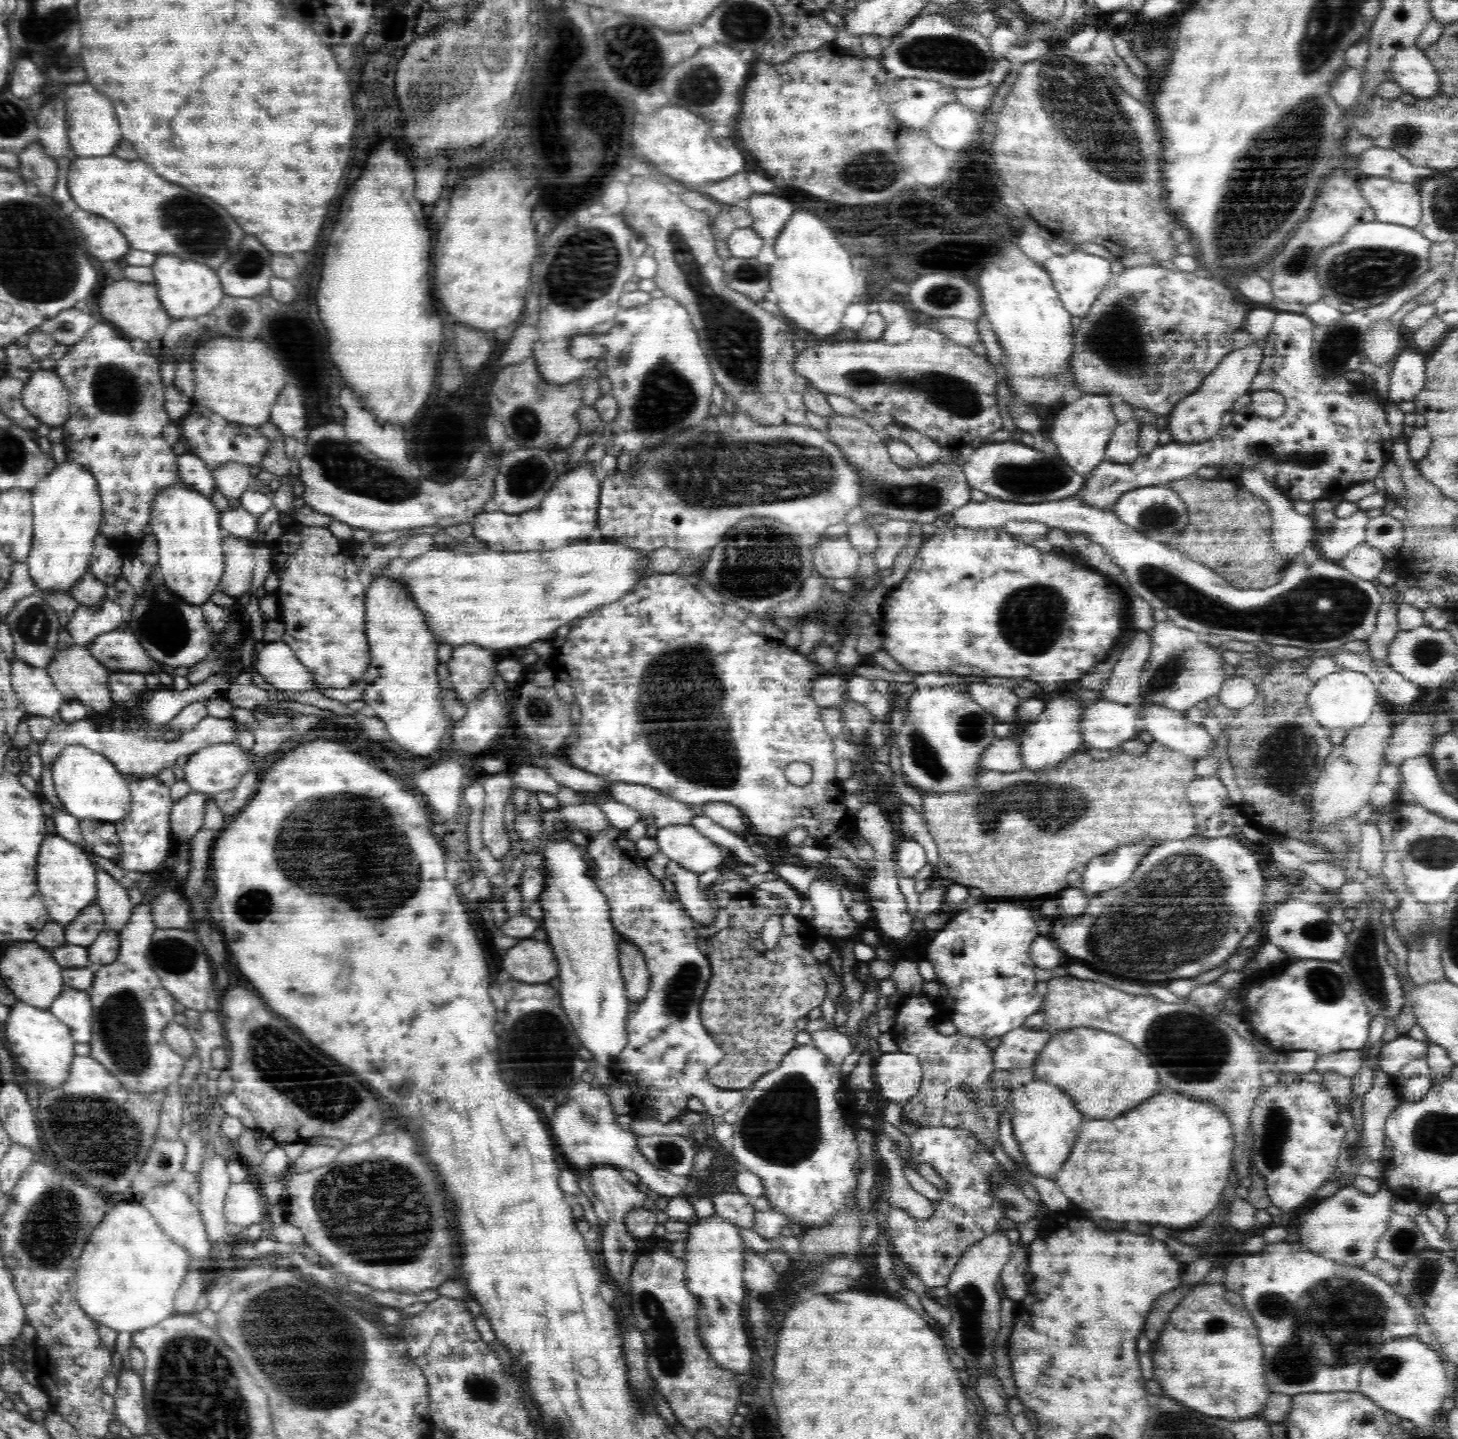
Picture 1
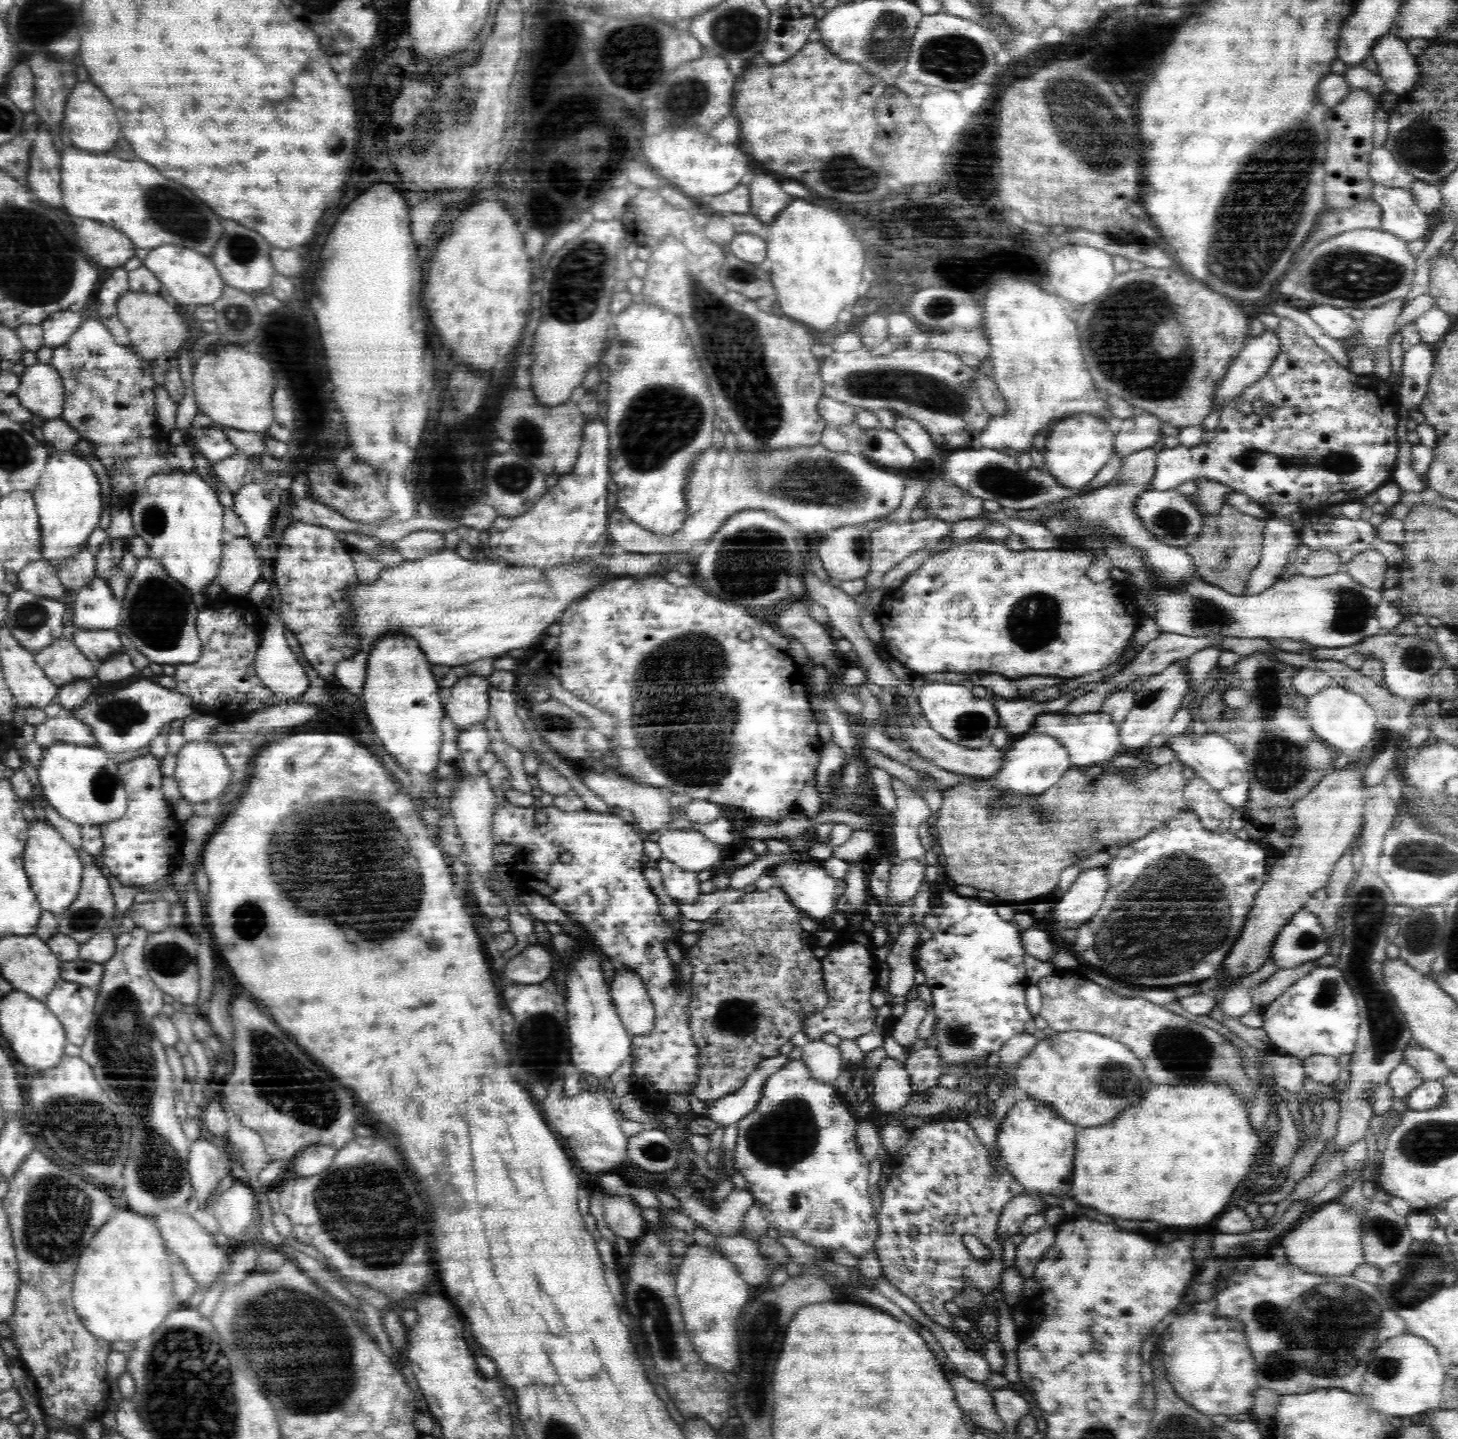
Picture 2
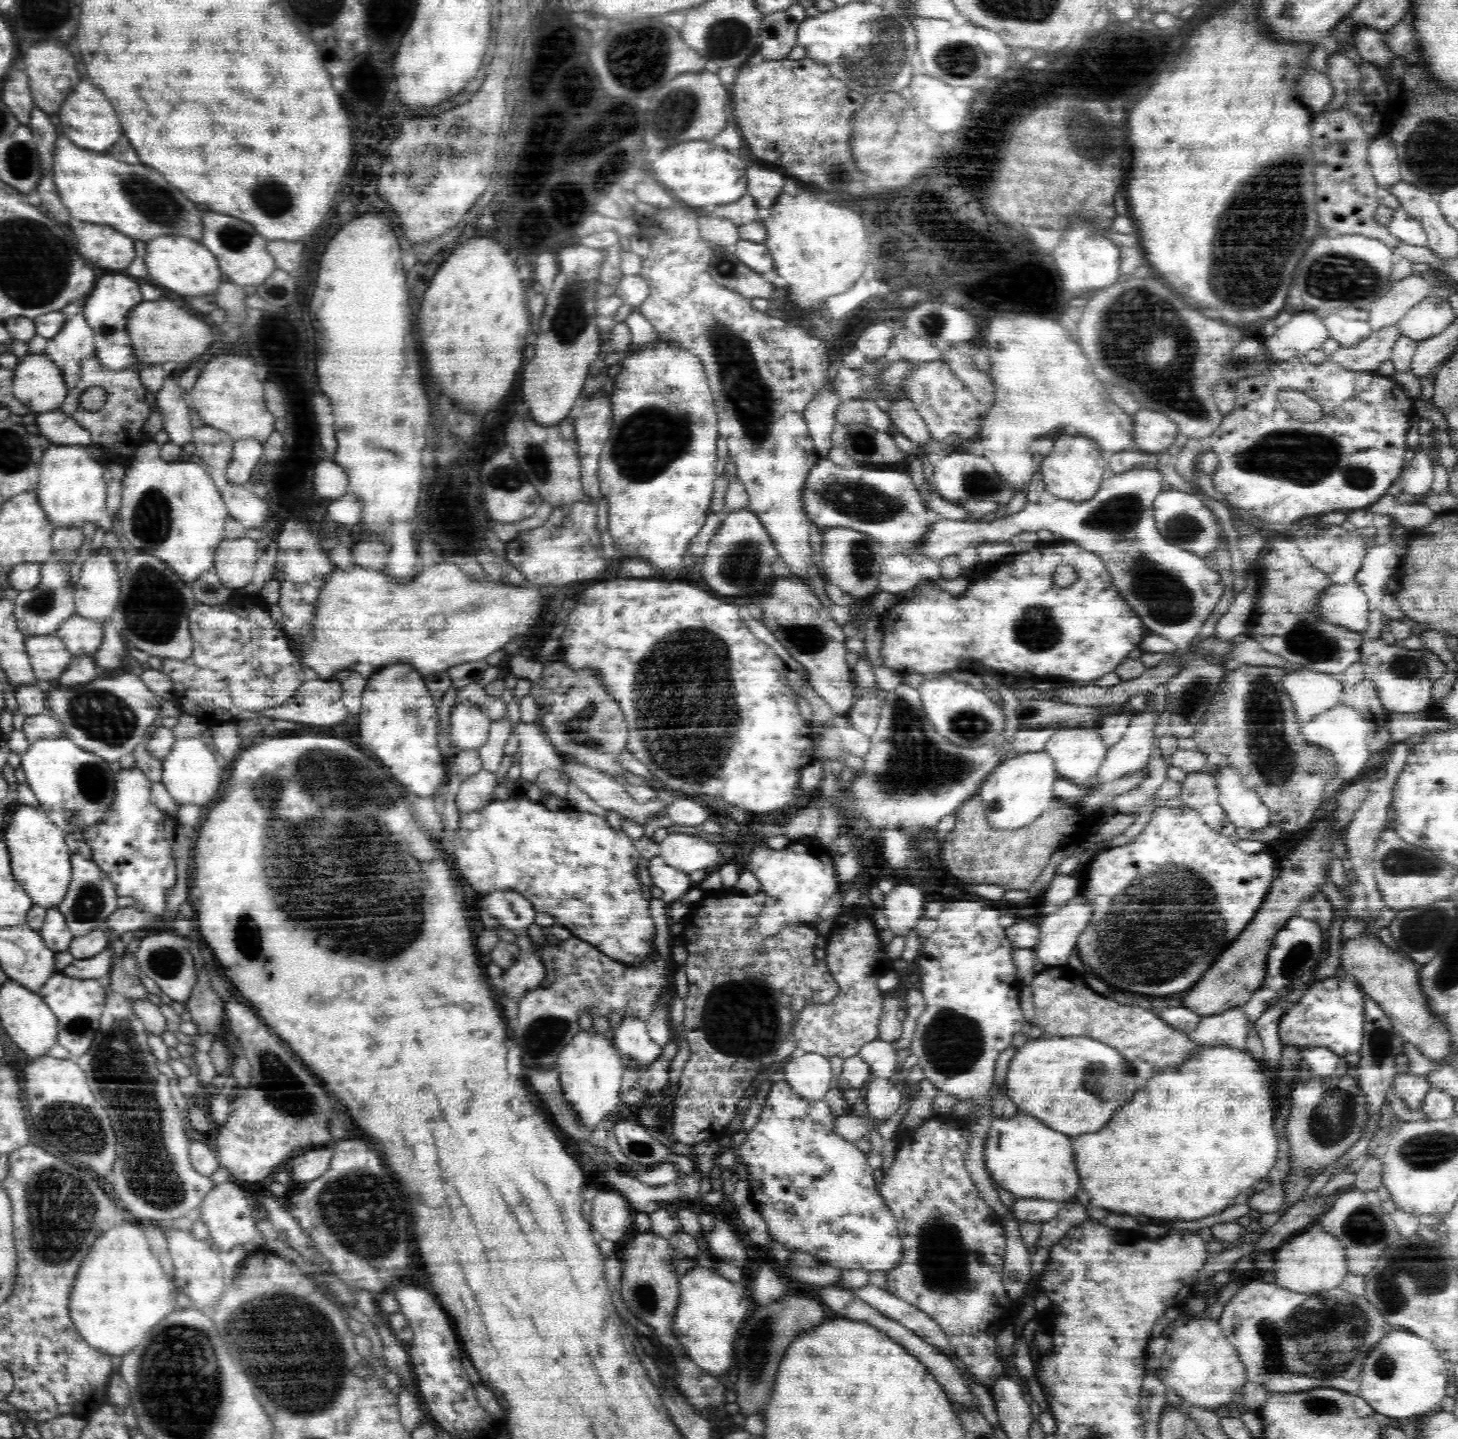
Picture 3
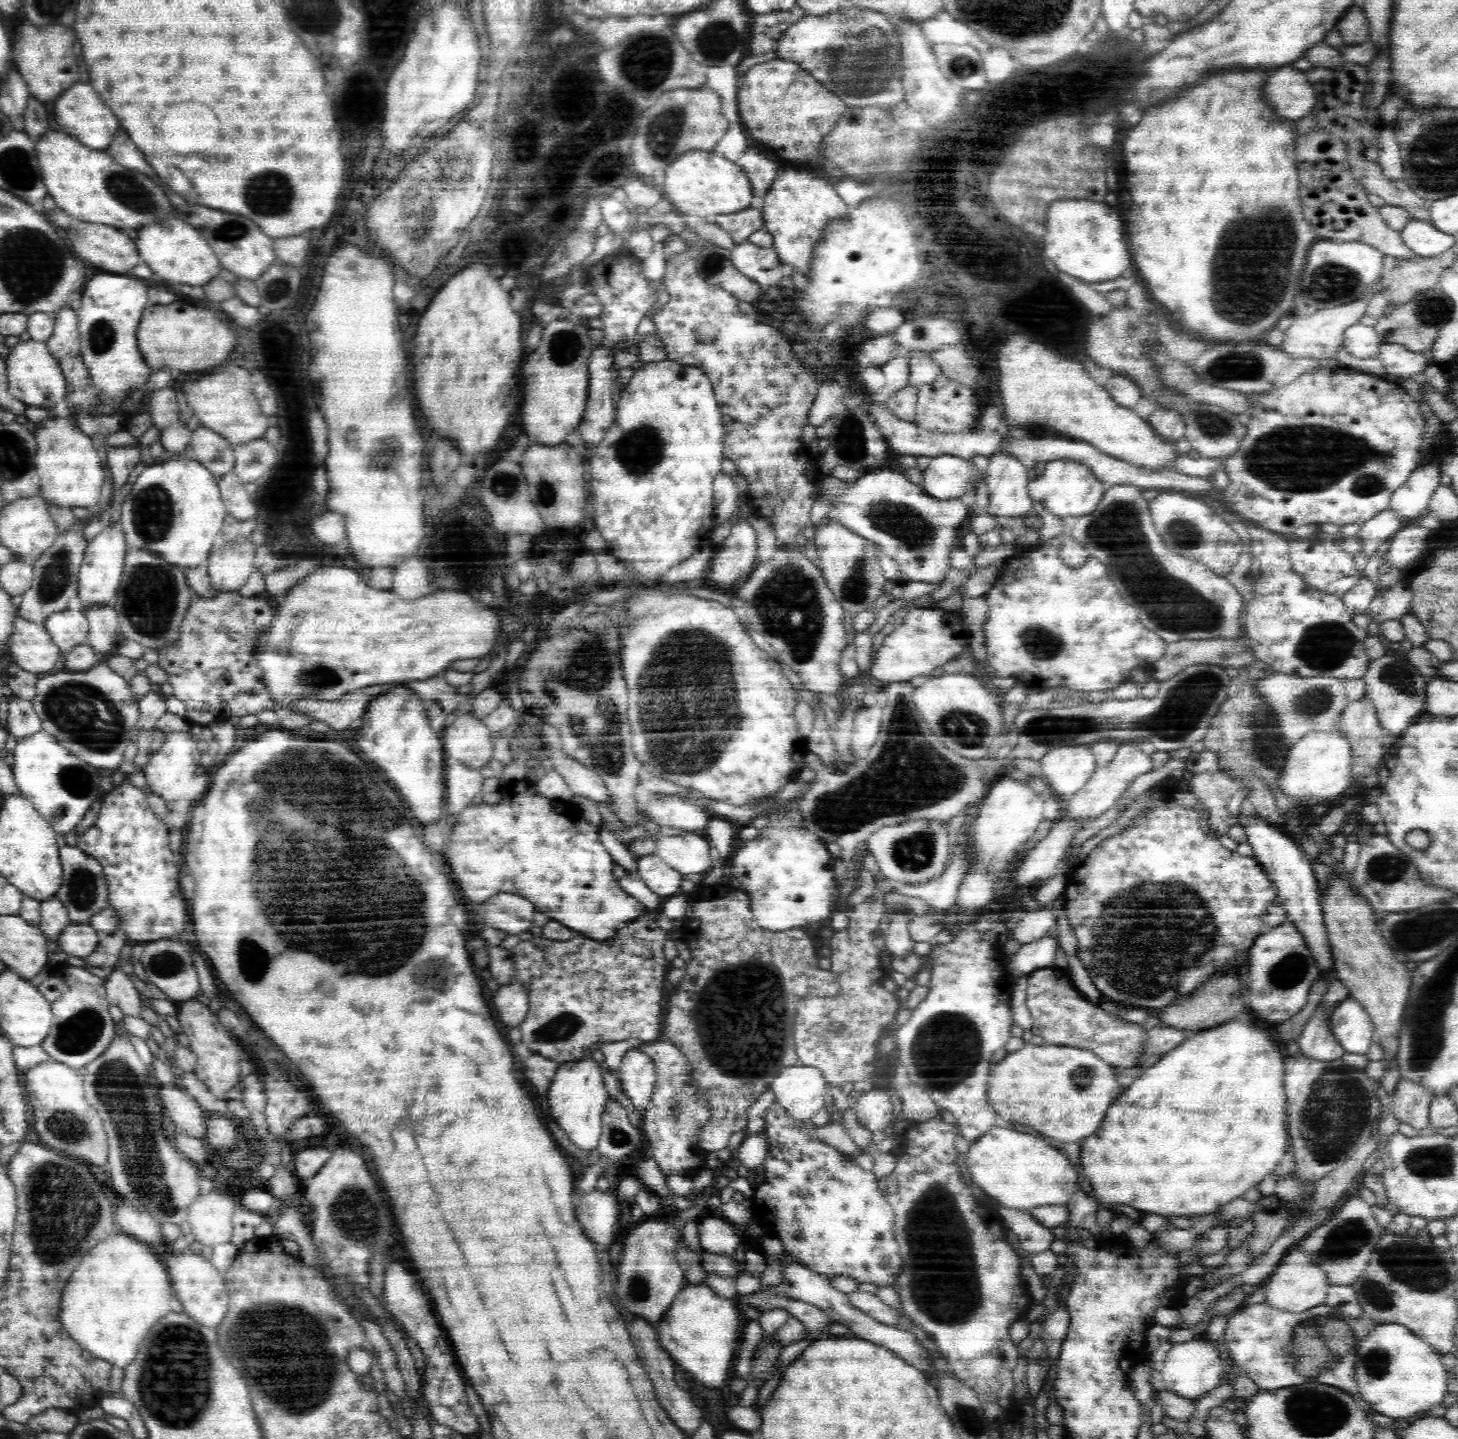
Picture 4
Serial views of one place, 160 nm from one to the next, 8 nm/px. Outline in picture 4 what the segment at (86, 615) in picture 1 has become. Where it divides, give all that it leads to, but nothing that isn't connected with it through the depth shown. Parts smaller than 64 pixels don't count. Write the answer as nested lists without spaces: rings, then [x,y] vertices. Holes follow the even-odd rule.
[[[114,522],[107,526],[100,534],[94,536],[88,542],[84,561],[79,570],[79,594],[81,610],[85,611],[92,605],[113,604],[118,592],[118,584],[121,584],[124,572],[124,564],[127,554],[127,543],[121,522]]]

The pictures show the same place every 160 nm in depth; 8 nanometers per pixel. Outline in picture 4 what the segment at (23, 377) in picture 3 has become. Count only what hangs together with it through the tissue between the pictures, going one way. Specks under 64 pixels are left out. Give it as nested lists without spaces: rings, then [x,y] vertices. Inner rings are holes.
[[[19,341],[10,349],[6,361],[6,376],[10,394],[25,405],[52,409],[67,394],[67,384],[60,365],[52,357],[45,341]]]

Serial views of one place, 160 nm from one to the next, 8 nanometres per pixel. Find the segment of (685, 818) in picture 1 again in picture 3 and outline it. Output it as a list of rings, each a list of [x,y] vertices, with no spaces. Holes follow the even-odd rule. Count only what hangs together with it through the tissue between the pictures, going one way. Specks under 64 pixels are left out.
[[[566,762],[563,774],[582,792],[586,792],[596,805],[606,811],[618,812],[623,818],[638,824],[644,825],[648,818],[660,816],[666,810],[667,804],[659,798],[645,804],[636,803],[614,777],[584,763]]]

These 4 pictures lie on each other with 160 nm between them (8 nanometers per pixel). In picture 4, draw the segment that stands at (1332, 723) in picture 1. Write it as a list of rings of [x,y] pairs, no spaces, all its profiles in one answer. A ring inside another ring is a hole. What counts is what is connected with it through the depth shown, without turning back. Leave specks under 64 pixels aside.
[[[1308,732],[1288,751],[1286,764],[1277,780],[1277,786],[1284,795],[1291,796],[1300,804],[1332,803],[1350,786],[1352,749],[1348,738],[1341,732]]]

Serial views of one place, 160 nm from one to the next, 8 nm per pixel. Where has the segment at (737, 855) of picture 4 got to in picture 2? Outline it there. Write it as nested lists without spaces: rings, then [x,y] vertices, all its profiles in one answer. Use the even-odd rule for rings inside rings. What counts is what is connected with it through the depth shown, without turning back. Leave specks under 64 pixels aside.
[[[808,859],[805,862],[798,862],[795,864],[781,864],[770,868],[769,873],[774,876],[774,886],[781,888],[787,893],[791,903],[810,918],[818,918],[821,921],[824,917],[832,918],[835,909],[836,889],[839,887],[836,879],[828,875],[828,872],[822,868],[822,863]]]

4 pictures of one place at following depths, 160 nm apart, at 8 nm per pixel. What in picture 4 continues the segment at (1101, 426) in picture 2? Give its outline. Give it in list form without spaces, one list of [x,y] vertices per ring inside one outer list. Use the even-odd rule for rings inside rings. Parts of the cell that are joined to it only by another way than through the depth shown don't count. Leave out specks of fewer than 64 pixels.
[[[1056,459],[1046,462],[1041,475],[1032,476],[1032,480],[1028,483],[1028,494],[1033,502],[1042,502],[1050,514],[1068,524],[1077,517],[1096,511],[1096,506],[1104,496],[1104,486],[1108,486],[1108,483],[1098,480],[1087,464],[1075,460]]]

